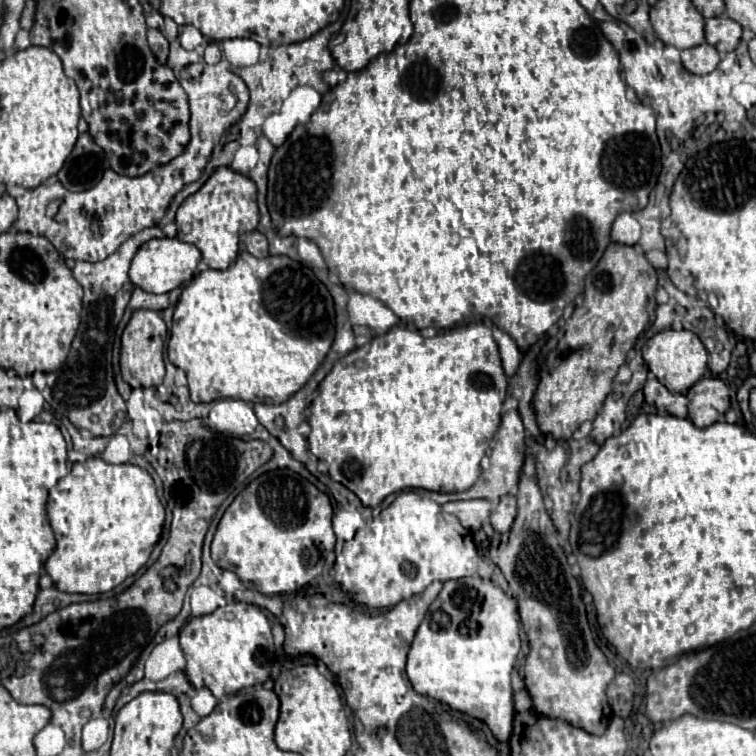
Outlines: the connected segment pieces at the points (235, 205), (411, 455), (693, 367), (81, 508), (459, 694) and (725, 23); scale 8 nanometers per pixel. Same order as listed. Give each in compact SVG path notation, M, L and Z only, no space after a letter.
M220 166L204 186L188 196L178 212L176 212L176 226L178 226L178 240L190 242L202 252L202 260L214 270L226 270L238 256L238 240L242 232L256 230L258 226L258 206L256 206L256 184L230 170L228 166Z
M470 323L461 328L450 329L441 334L437 333L432 338L425 338L419 331L395 326L386 334L372 338L362 348L356 348L350 354L346 354L344 358L340 358L332 366L332 370L326 374L326 378L318 384L316 396L310 404L308 422L312 426L312 432L308 436L308 448L318 460L328 462L330 478L344 484L348 490L352 490L362 500L362 504L368 508L376 508L386 496L406 490L406 488L424 488L424 490L434 490L434 492L462 492L462 490L470 488L480 474L480 460L486 454L486 450L498 430L498 424L500 424L500 408L502 408L502 402L506 396L506 386L508 386L508 380L502 370L498 346L494 342L490 328L484 326L483 323Z
M688 330L658 332L642 348L642 357L659 382L664 384L670 392L678 392L678 394L686 394L690 386L696 384L704 376L706 362L708 362L708 352L702 346L700 338Z
M88 458L84 462L78 462L78 464L72 466L72 470L70 470L68 476L64 476L62 480L58 480L58 484L50 490L48 516L52 516L52 530L54 530L54 536L56 536L56 550L46 560L46 572L54 580L54 586L60 592L68 592L68 594L102 594L102 592L110 592L112 588L116 588L118 584L122 584L126 578L134 576L148 562L148 558L152 554L152 548L158 542L162 526L164 526L164 506L158 500L152 476L146 470L142 470L140 466L134 466L134 464L118 464L116 466L116 464L104 462L102 458Z
M480 576L448 580L416 630L406 674L418 694L484 720L499 742L507 742L516 714L510 674L518 652L516 600Z
M728 16L706 20L706 42L712 44L720 54L732 52L740 42L742 26Z

